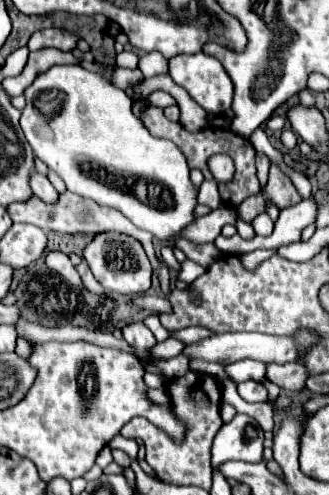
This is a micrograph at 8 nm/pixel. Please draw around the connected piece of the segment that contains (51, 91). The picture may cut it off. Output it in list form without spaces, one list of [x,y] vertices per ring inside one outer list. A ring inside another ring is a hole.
[[[51,66],[47,72],[39,74],[35,82],[23,92],[27,104],[21,112],[21,128],[25,132],[27,142],[31,144],[35,156],[43,160],[49,170],[57,172],[67,184],[69,192],[75,192],[83,198],[91,198],[101,206],[111,206],[127,216],[137,228],[151,232],[159,240],[175,240],[175,236],[193,222],[193,208],[197,206],[195,196],[197,188],[193,188],[189,180],[189,166],[183,158],[183,152],[169,140],[153,138],[141,120],[133,114],[133,100],[125,94],[125,90],[115,84],[103,80],[99,74],[93,74],[81,66]],[[137,178],[145,178],[147,182],[155,182],[167,186],[173,198],[171,208],[151,208],[137,200],[129,188]]]

